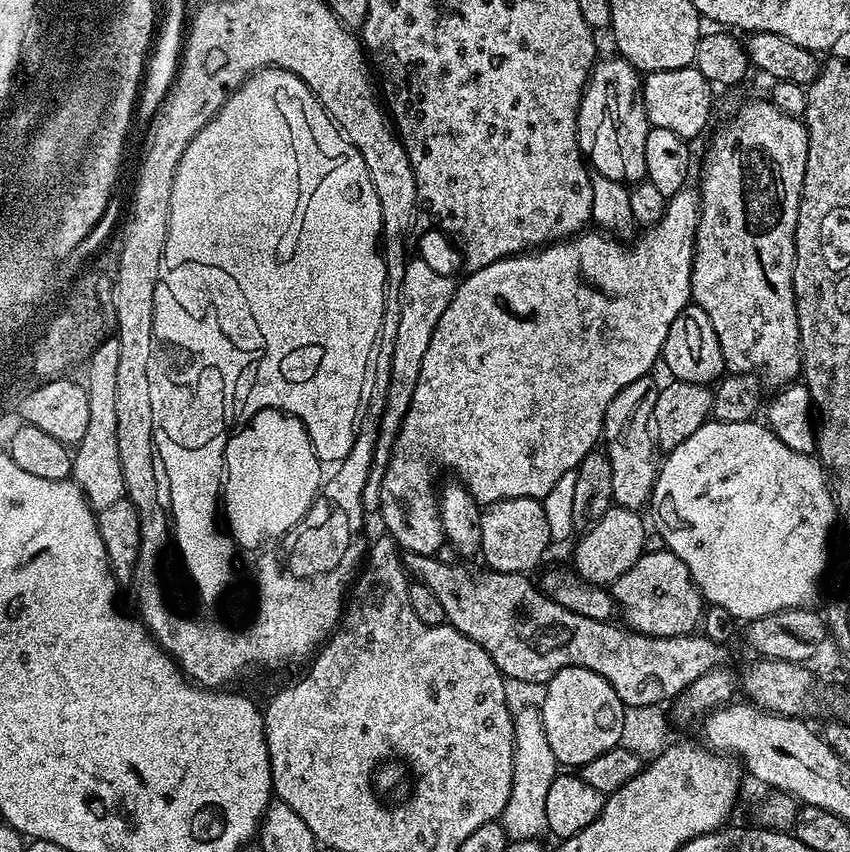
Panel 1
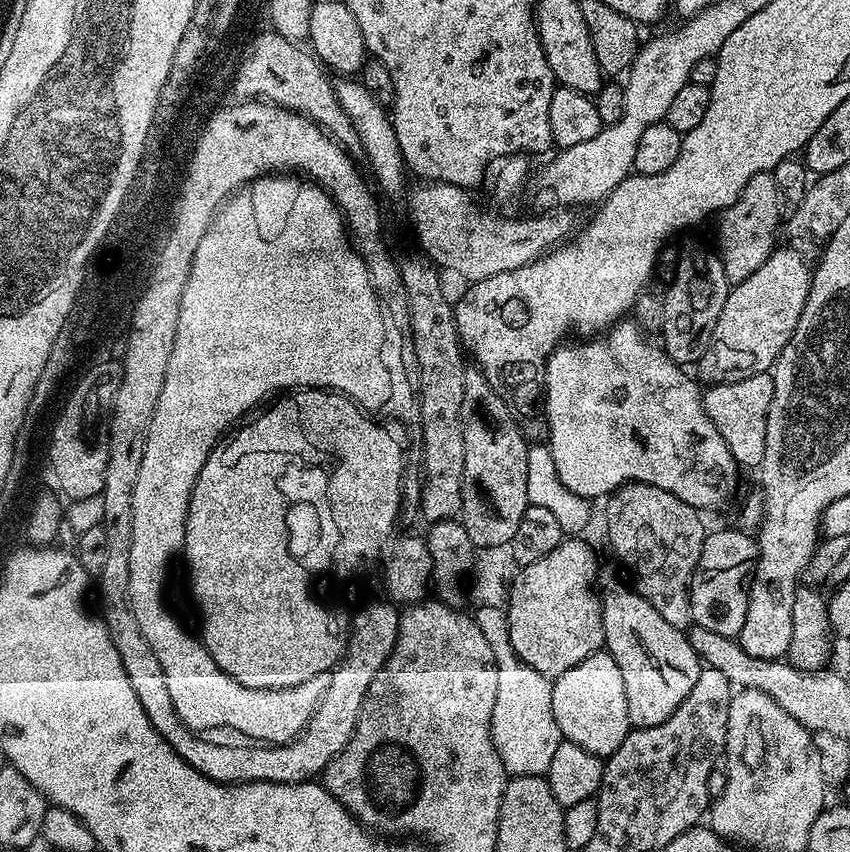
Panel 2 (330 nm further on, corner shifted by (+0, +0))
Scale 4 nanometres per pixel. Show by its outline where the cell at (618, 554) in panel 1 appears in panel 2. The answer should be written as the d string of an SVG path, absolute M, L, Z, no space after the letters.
M564 538L554 550L536 562L519 569L508 594L506 611L510 626L510 646L526 666L544 676L561 676L570 666L578 666L582 658L604 648L604 623L596 584L596 552L584 538Z

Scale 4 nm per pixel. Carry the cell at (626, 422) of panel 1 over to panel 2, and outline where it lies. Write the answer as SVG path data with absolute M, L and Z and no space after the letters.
M629 482L617 488L607 497L608 503L608 540L616 551L616 556L628 567L632 575L631 583L638 594L670 622L670 626L687 630L693 627L692 607L690 606L690 584L692 571L698 566L698 558L702 554L702 542L706 535L706 527L700 521L701 513L691 508L682 498L670 494L653 484L637 484Z

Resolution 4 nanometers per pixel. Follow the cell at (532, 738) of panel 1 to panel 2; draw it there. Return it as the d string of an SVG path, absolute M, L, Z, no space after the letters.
M482 606L476 608L474 619L478 630L486 634L486 642L490 642L490 650L494 650L494 662L498 666L498 698L494 698L494 714L492 715L492 741L504 763L505 773L513 776L544 776L550 770L550 761L558 750L562 739L558 730L558 722L554 722L554 706L552 705L552 680L538 670L526 666L514 654L514 646L510 646L510 626L508 613L503 607Z

